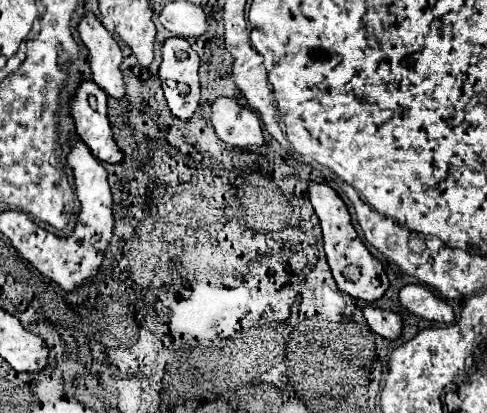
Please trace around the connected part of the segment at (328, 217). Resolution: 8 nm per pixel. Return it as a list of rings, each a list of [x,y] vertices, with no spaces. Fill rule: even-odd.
[[[312,183],[310,185],[310,201],[314,205],[318,219],[320,219],[320,227],[324,233],[324,251],[326,251],[332,275],[338,283],[338,289],[342,293],[348,293],[350,297],[356,297],[356,299],[362,299],[368,303],[384,297],[390,281],[384,273],[382,263],[376,257],[372,257],[372,253],[360,241],[356,229],[350,223],[350,213],[346,209],[344,201],[336,195],[334,189],[330,189],[324,183]]]

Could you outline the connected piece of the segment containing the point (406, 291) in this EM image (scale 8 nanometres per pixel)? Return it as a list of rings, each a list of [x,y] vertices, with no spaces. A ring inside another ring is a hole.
[[[406,285],[406,287],[402,287],[400,289],[400,303],[410,313],[414,313],[422,319],[438,321],[438,323],[452,323],[454,321],[452,307],[446,301],[438,299],[424,285]]]

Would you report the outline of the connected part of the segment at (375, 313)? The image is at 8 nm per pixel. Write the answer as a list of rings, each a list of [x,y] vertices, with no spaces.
[[[366,307],[364,317],[368,327],[386,341],[396,341],[402,337],[402,317],[390,311],[380,311],[376,307]]]

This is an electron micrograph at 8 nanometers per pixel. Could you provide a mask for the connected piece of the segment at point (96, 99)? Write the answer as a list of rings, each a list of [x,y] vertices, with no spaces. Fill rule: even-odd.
[[[84,81],[72,99],[72,117],[76,121],[78,137],[90,147],[92,155],[114,165],[122,163],[122,155],[112,139],[106,103],[108,97],[96,83]]]

